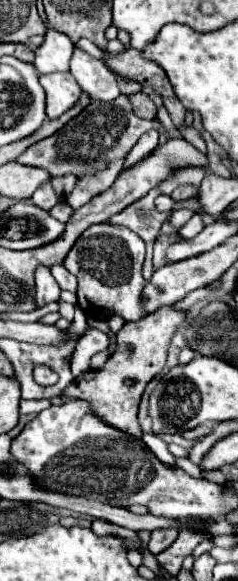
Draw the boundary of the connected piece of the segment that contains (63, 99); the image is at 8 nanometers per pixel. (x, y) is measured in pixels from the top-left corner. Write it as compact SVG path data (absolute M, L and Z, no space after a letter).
M54 72L40 76L40 84L46 92L46 114L48 118L58 118L70 110L80 98L80 86L70 72Z

